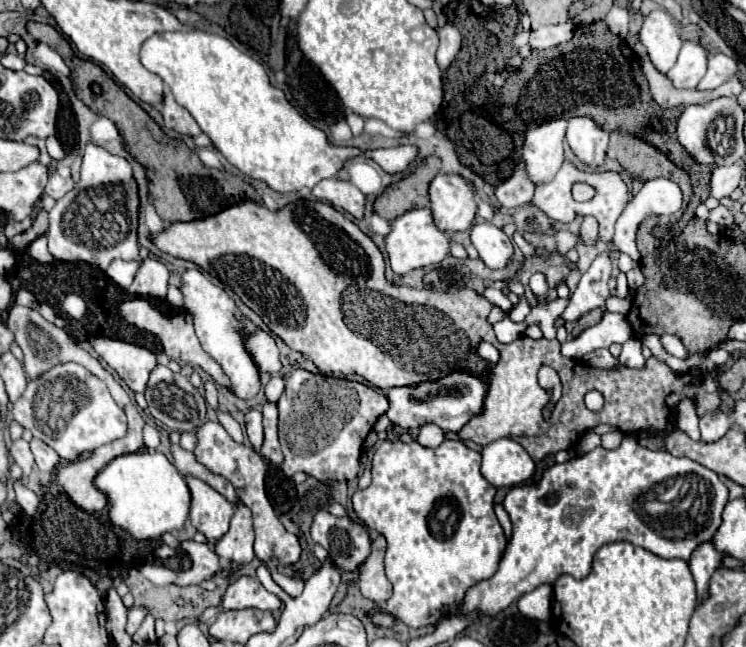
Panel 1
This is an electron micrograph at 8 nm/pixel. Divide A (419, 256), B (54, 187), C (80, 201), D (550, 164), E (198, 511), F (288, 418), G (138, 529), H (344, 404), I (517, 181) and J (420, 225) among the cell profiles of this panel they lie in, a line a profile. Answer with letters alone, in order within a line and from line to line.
A J
B
C
D
E
F H
G
I

